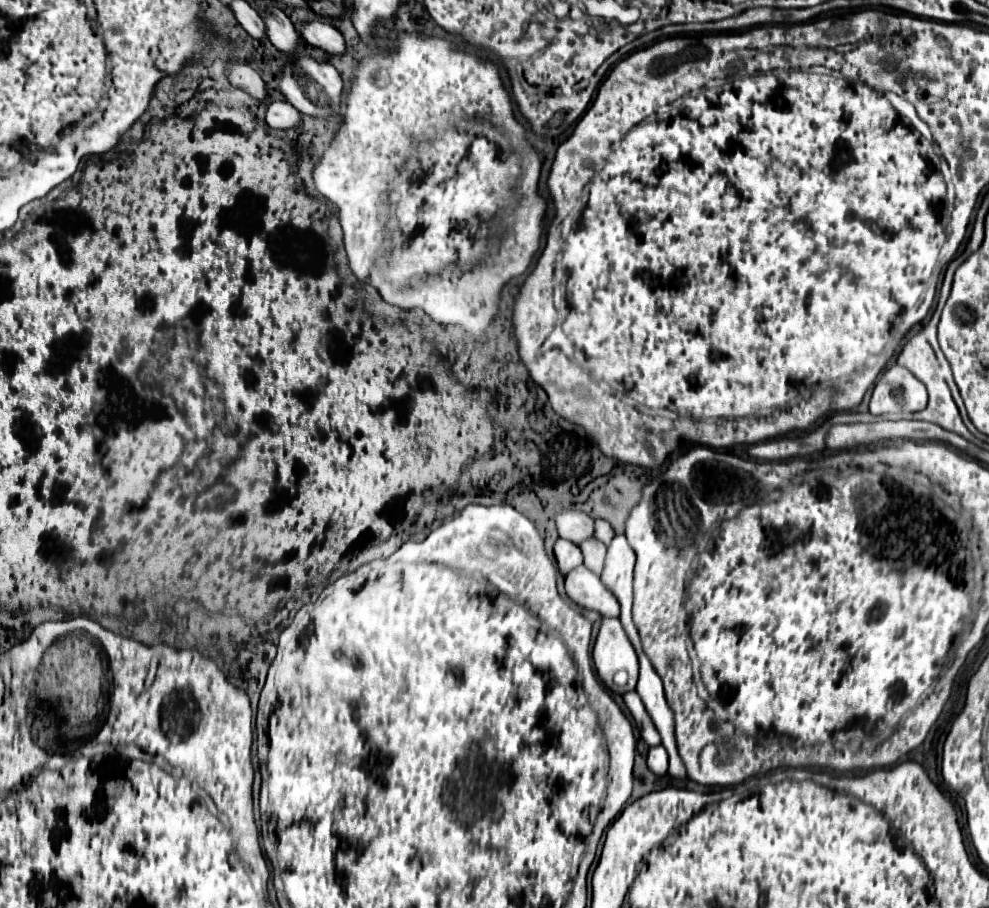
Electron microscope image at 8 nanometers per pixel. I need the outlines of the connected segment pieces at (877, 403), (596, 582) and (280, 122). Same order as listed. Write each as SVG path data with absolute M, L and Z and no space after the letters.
M892 364L876 382L870 412L874 416L886 412L918 412L928 404L926 386L904 366Z
M576 566L572 572L566 574L566 594L578 606L596 610L602 616L620 614L620 604L614 594L602 584L600 576L586 570L586 566Z
M268 102L266 106L266 124L270 128L286 130L300 124L300 112L288 102Z

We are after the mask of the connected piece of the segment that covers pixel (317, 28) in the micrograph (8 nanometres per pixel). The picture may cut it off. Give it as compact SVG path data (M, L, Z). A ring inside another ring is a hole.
M320 20L300 22L298 32L306 44L322 48L328 54L344 54L346 50L342 34L328 22L320 22Z

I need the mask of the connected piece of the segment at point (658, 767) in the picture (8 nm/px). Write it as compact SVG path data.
M654 746L648 752L648 768L656 774L656 776L664 776L668 772L668 754L664 746Z

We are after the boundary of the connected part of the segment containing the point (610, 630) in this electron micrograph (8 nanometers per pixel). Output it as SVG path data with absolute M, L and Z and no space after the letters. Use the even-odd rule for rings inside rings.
M602 618L592 658L602 682L619 695L635 690L638 658L618 618Z

